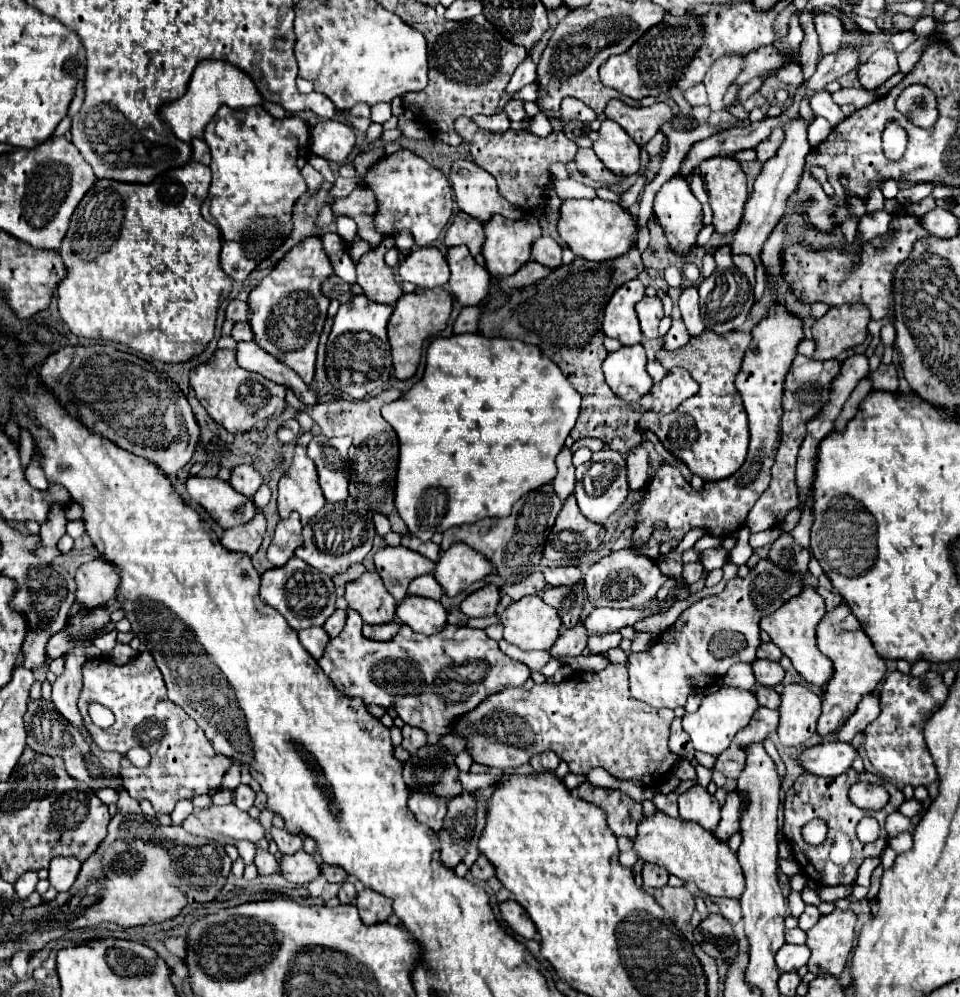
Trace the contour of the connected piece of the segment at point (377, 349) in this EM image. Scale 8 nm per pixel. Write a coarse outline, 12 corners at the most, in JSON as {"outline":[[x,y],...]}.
{"outline":[[342,304],[328,382],[366,398],[390,380],[392,306]]}

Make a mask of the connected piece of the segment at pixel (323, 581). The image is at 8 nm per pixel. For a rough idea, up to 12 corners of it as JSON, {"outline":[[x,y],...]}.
{"outline":[[300,558],[262,574],[260,598],[294,630],[322,626],[332,578]]}

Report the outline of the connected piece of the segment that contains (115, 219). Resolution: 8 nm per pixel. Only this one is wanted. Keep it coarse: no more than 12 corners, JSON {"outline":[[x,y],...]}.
{"outline":[[210,168],[98,180],[60,250],[72,334],[188,362],[214,338]]}

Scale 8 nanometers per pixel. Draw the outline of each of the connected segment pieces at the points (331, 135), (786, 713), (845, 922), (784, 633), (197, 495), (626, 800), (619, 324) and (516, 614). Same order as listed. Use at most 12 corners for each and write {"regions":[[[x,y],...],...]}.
{"regions":[[[320,120],[310,128],[312,154],[346,160],[356,142],[352,126]],[[806,686],[782,692],[778,738],[802,746],[816,734],[822,700]],[[856,914],[820,916],[808,932],[808,970],[838,976],[854,946]],[[814,588],[760,622],[810,684],[826,688],[832,662],[816,646],[826,614]],[[188,478],[190,496],[226,530],[256,506],[222,478]],[[580,784],[578,796],[608,816],[616,836],[634,838],[642,804],[620,790]],[[640,280],[620,286],[604,312],[604,334],[622,346],[644,340],[634,312]],[[540,596],[500,614],[504,640],[520,650],[550,650],[562,626]]]}

